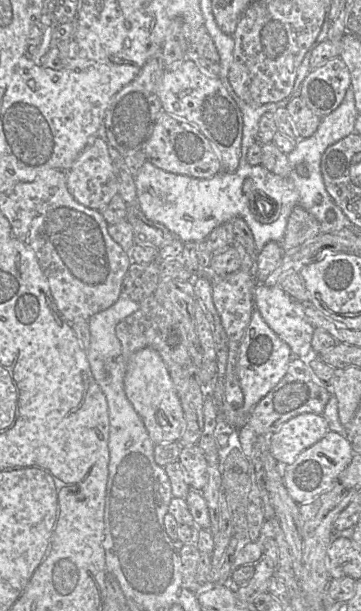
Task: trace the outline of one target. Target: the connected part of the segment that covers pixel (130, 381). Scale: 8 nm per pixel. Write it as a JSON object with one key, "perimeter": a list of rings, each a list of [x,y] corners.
{"perimeter":[[[145,347],[131,356],[125,372],[124,389],[155,444],[179,441],[185,430],[181,400],[165,362],[155,349]]]}

